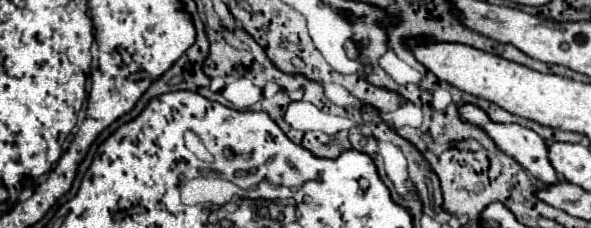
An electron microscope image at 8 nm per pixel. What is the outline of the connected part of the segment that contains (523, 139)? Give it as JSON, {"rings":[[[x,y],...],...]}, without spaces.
{"rings":[[[461,105],[461,107],[459,107],[459,113],[461,113],[461,117],[463,117],[465,121],[469,121],[469,123],[481,127],[481,129],[485,129],[487,135],[495,141],[495,145],[497,145],[501,151],[505,151],[507,155],[515,157],[527,171],[531,171],[531,175],[533,175],[537,181],[543,181],[543,183],[547,183],[547,185],[557,185],[557,183],[559,183],[557,171],[553,169],[553,165],[551,165],[551,161],[549,161],[549,155],[547,155],[547,151],[549,151],[549,149],[547,149],[547,143],[545,143],[545,139],[539,137],[533,129],[523,127],[523,125],[501,125],[501,123],[493,123],[493,121],[487,117],[487,113],[485,113],[483,109],[475,107],[475,105]]]}

